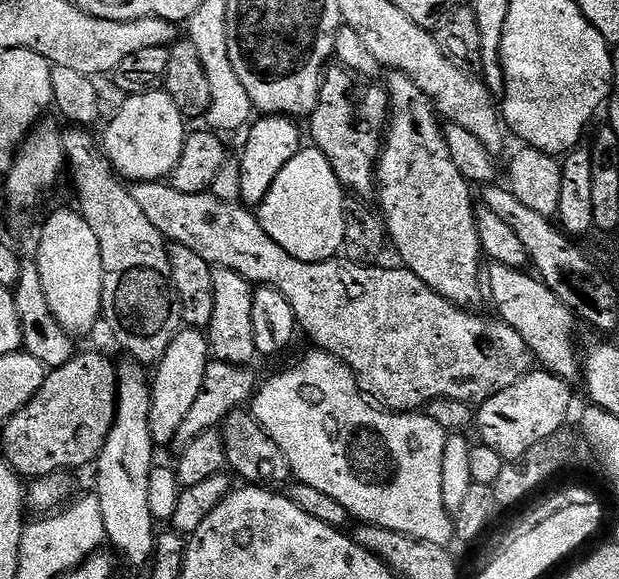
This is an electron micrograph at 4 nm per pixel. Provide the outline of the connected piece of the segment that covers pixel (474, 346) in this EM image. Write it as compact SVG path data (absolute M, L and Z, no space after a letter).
M139 182L131 188L131 193L133 198L137 198L141 211L145 213L145 218L149 218L149 222L153 222L153 226L157 226L157 230L162 234L164 240L171 244L189 246L189 250L194 250L197 254L201 254L201 258L205 258L205 262L209 262L216 268L233 270L251 281L252 285L270 286L281 290L281 294L285 294L285 302L289 302L289 306L293 306L296 325L302 331L303 328L307 331L308 338L315 343L312 345L318 351L328 352L331 356L335 356L343 361L355 376L355 381L359 383L359 391L384 409L393 412L418 412L426 409L427 404L437 398L482 402L488 400L493 394L513 386L513 382L517 382L521 377L526 376L532 367L533 360L527 351L525 338L521 338L521 334L517 334L517 330L513 330L513 326L509 326L501 319L492 318L491 321L487 321L485 317L478 316L478 311L459 308L453 302L441 298L441 294L437 294L429 286L425 286L425 282L421 282L421 278L417 278L417 274L413 274L408 268L402 266L396 266L396 268L375 268L379 266L356 264L354 260L346 258L318 261L315 264L313 262L298 261L297 258L293 258L289 251L279 246L265 232L258 215L250 207L244 206L239 202L233 204L221 202L221 198L211 195L210 191L205 191L201 194L181 194L181 190L171 187L170 183L167 182Z

